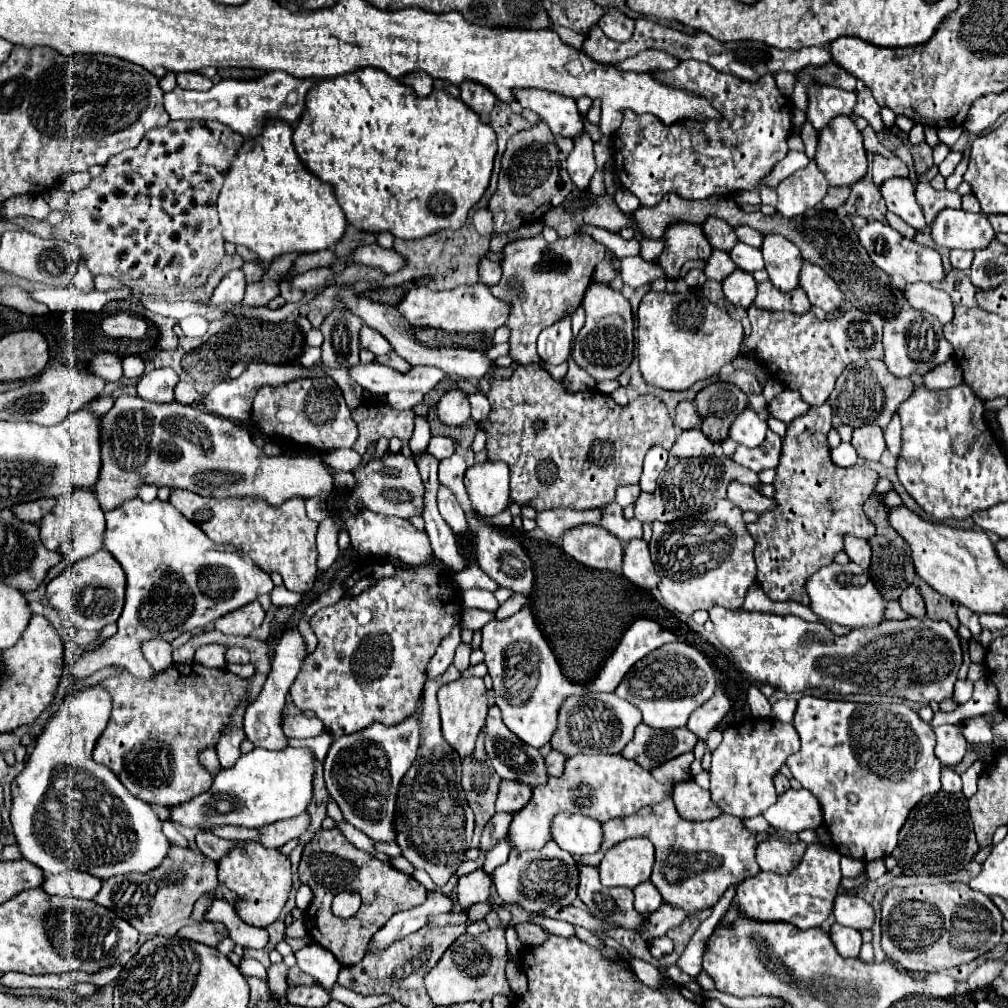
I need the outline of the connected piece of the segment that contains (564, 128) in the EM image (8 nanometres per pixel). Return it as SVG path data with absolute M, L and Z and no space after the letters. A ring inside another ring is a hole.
M519 89L515 91L515 99L523 109L535 111L553 133L563 137L577 137L583 133L583 121L579 117L575 99L535 89Z

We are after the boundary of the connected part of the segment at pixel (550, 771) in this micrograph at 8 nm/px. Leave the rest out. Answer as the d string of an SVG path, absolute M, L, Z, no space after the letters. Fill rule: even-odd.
M551 751L547 757L545 757L545 769L547 769L547 775L559 775L563 771L563 763L565 763L565 757L559 755L559 751Z

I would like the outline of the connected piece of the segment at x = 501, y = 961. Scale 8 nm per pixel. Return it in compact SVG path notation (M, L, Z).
M489 929L477 937L463 935L425 975L427 995L433 1005L455 1005L465 1001L489 1001L493 995L509 995L511 987L505 979L507 943L503 929Z

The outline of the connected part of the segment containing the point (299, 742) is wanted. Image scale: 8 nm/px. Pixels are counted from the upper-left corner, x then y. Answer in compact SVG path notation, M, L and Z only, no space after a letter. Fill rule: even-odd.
M323 731L317 737L309 737L309 739L287 739L287 741L289 741L291 747L309 747L309 749L313 749L317 761L321 763L325 759L331 743L333 743L333 737L331 737L329 731Z

